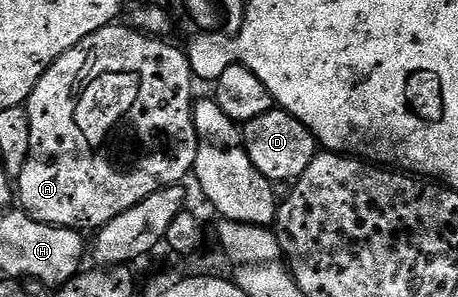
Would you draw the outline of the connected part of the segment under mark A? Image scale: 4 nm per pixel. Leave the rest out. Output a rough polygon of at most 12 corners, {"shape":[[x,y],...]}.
{"shape":[[113,24],[28,98],[18,202],[99,228],[193,173],[188,55]]}

